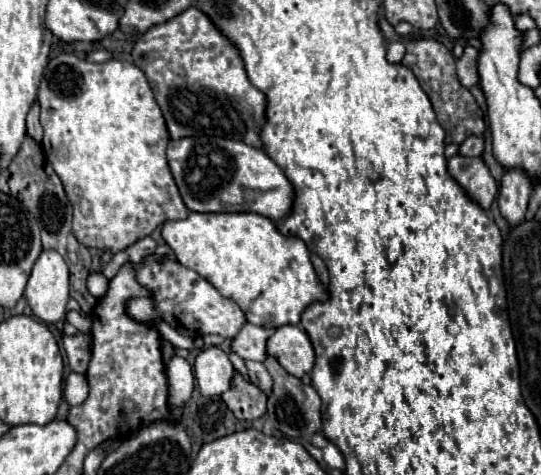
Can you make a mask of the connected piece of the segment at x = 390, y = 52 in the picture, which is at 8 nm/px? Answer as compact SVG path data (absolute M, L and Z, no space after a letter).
M401 41L389 43L389 47L387 47L387 61L389 63L399 63L403 59L403 55L405 55L405 43L401 43Z

